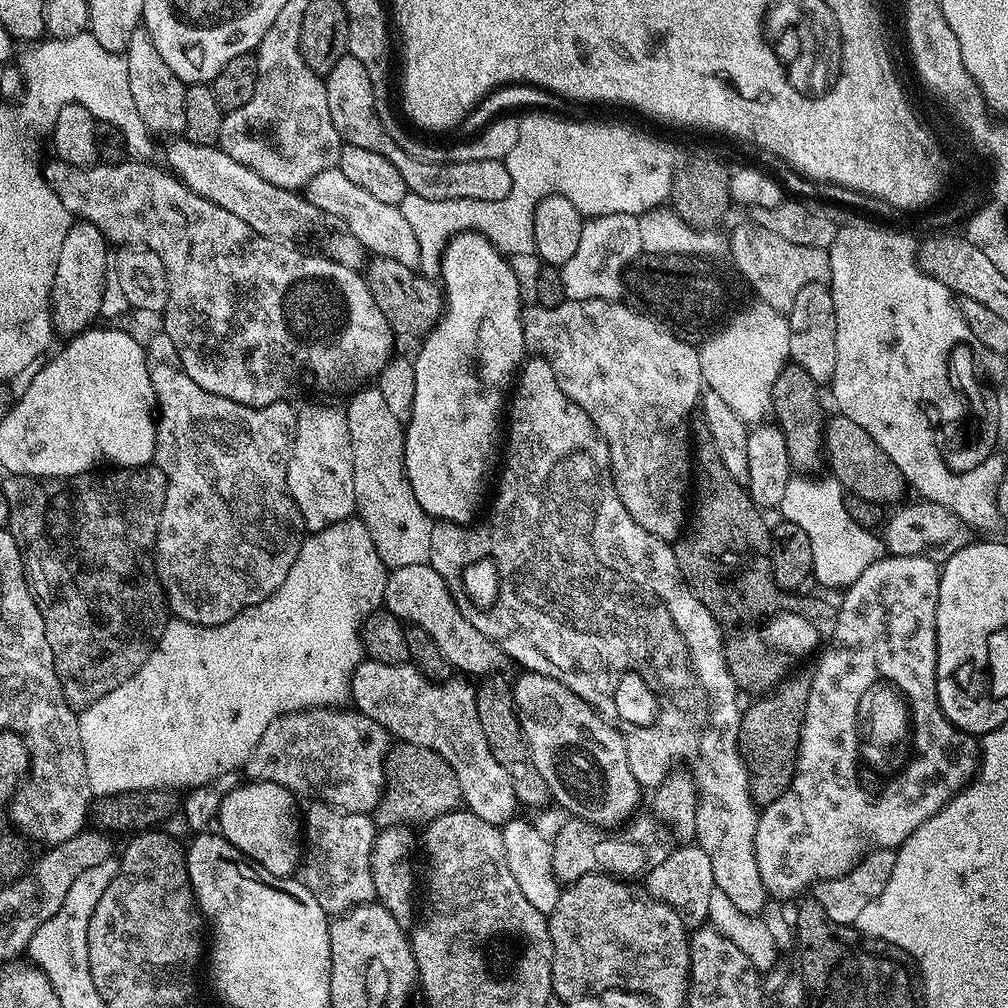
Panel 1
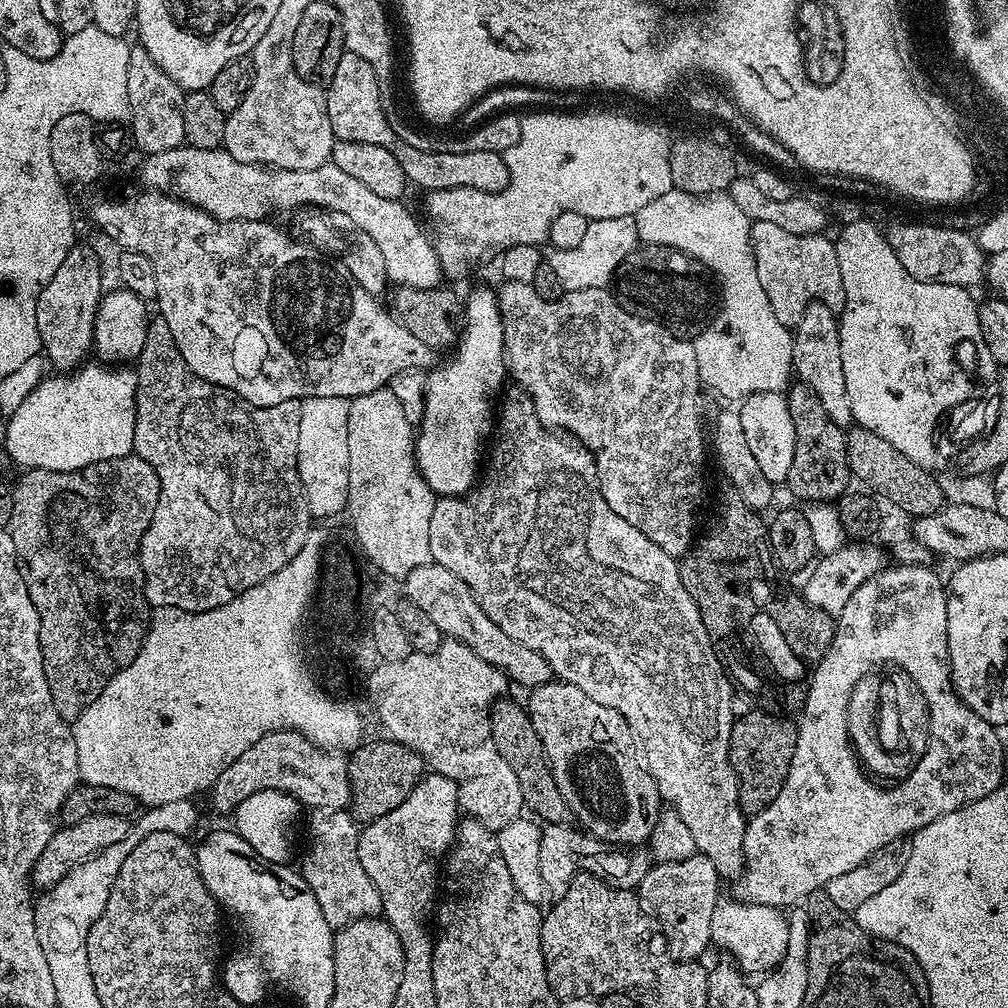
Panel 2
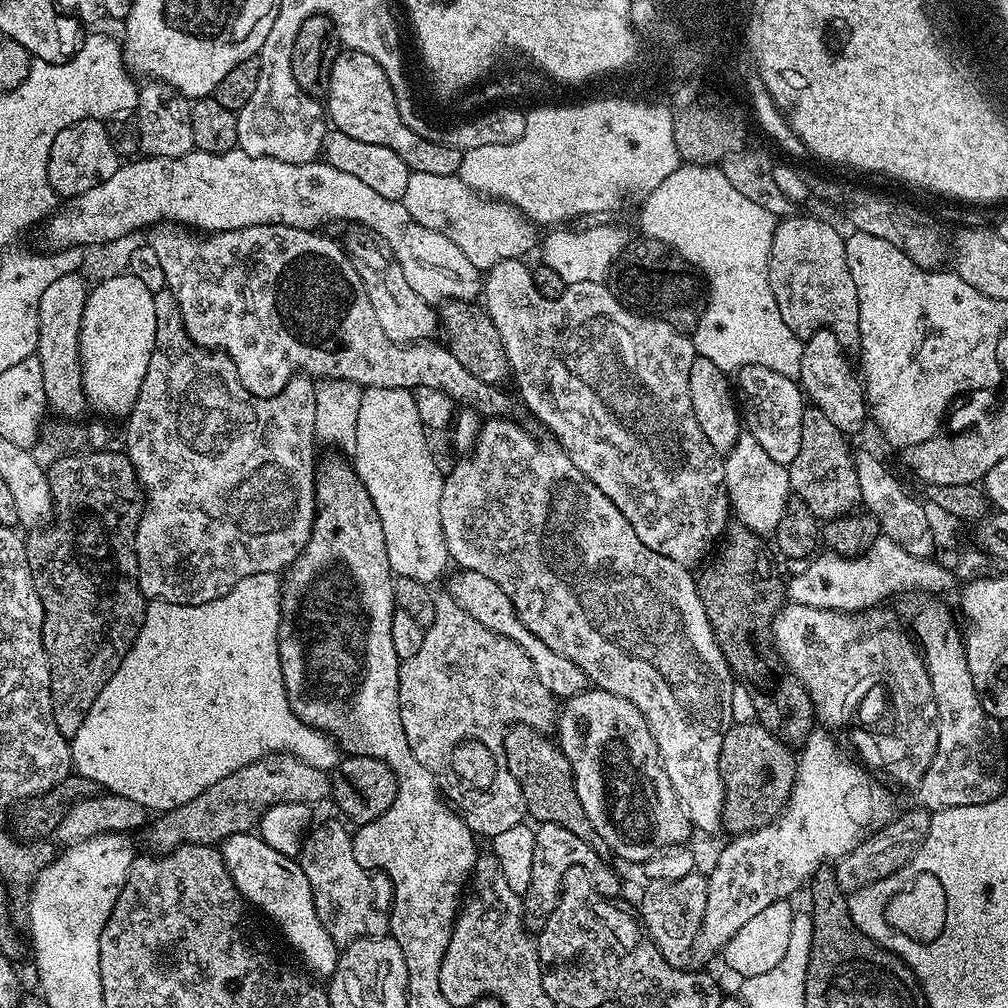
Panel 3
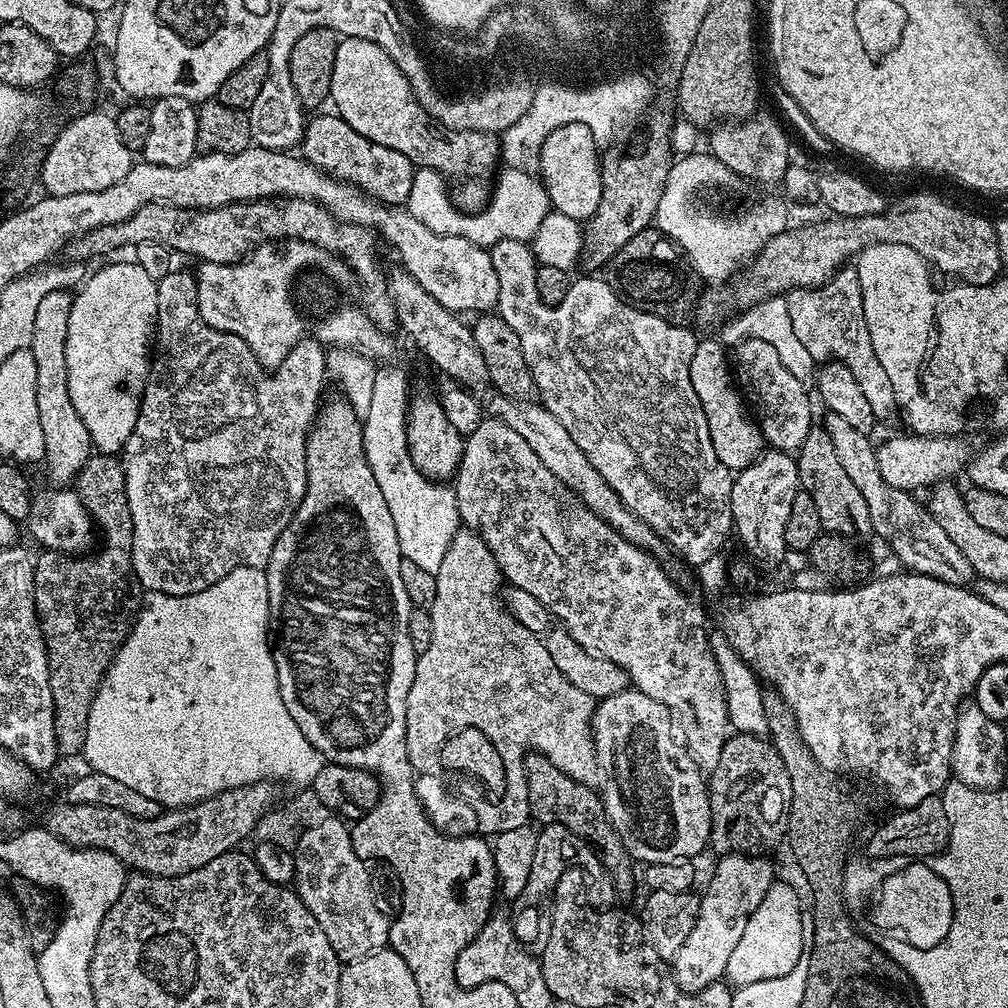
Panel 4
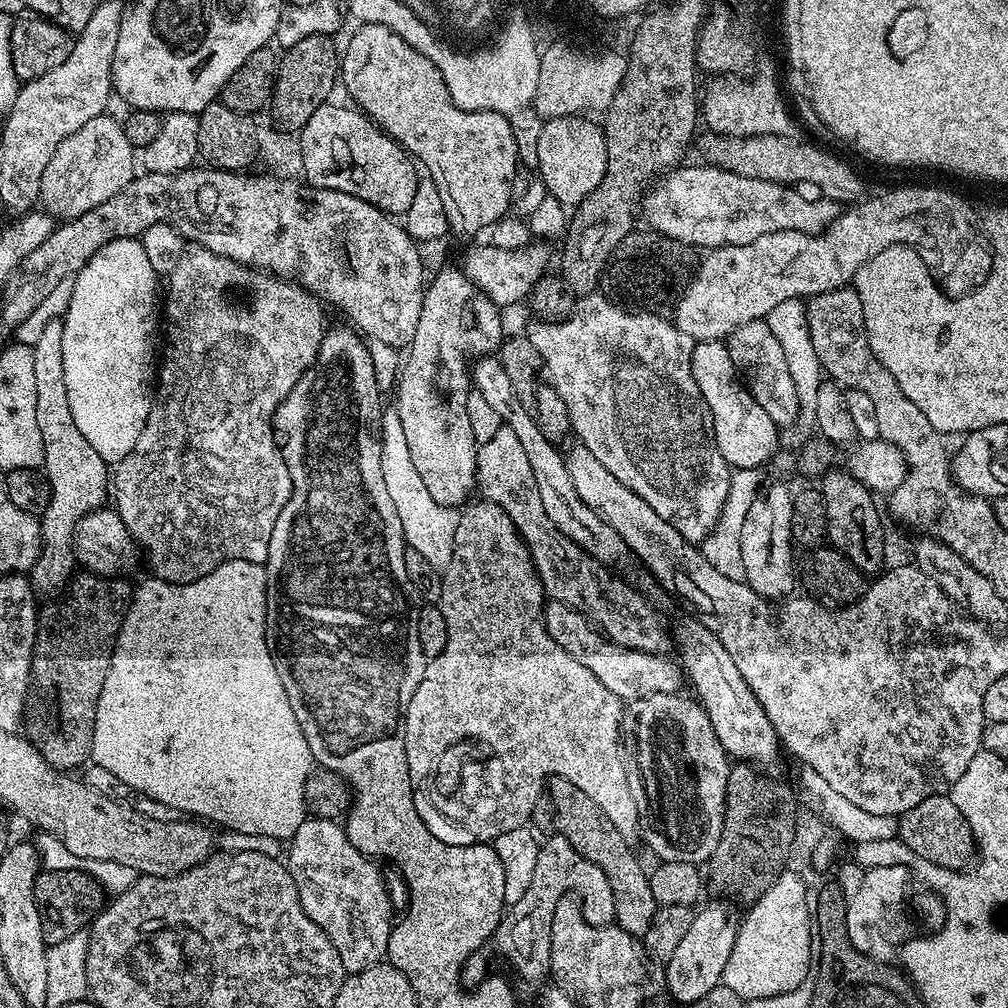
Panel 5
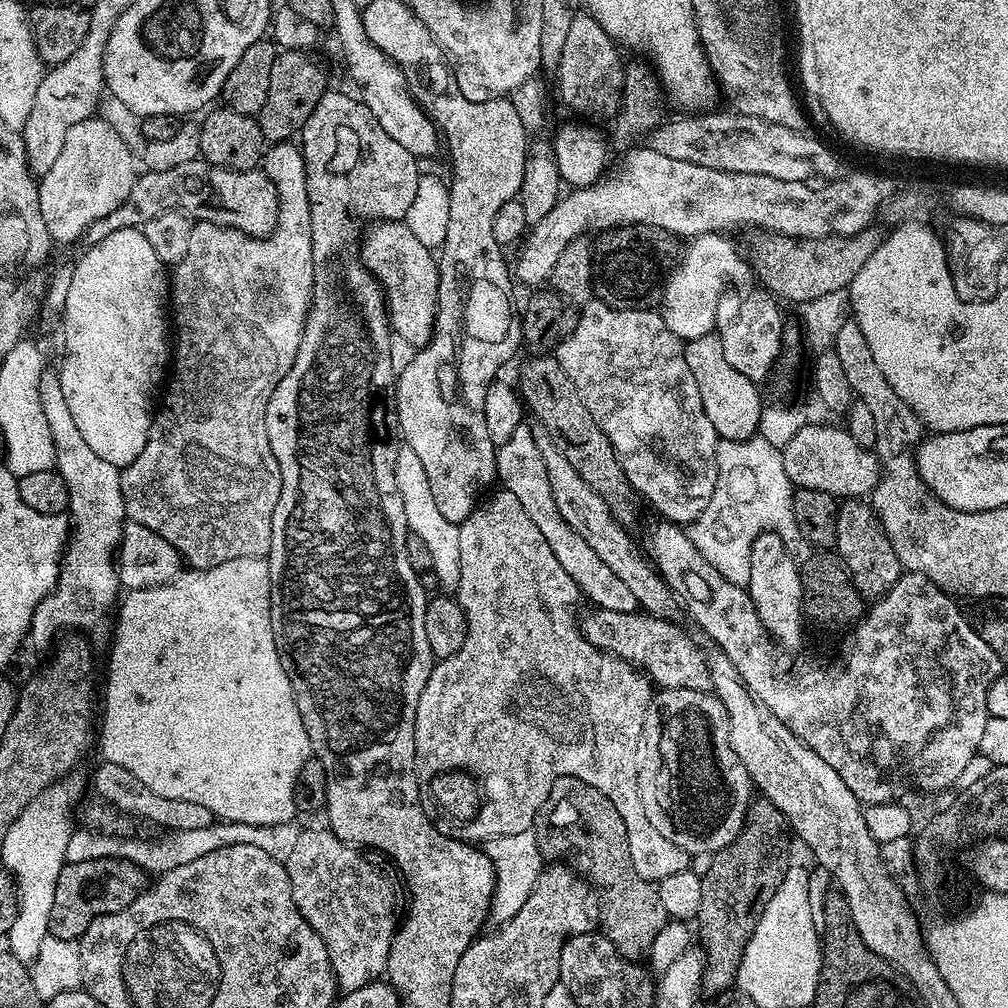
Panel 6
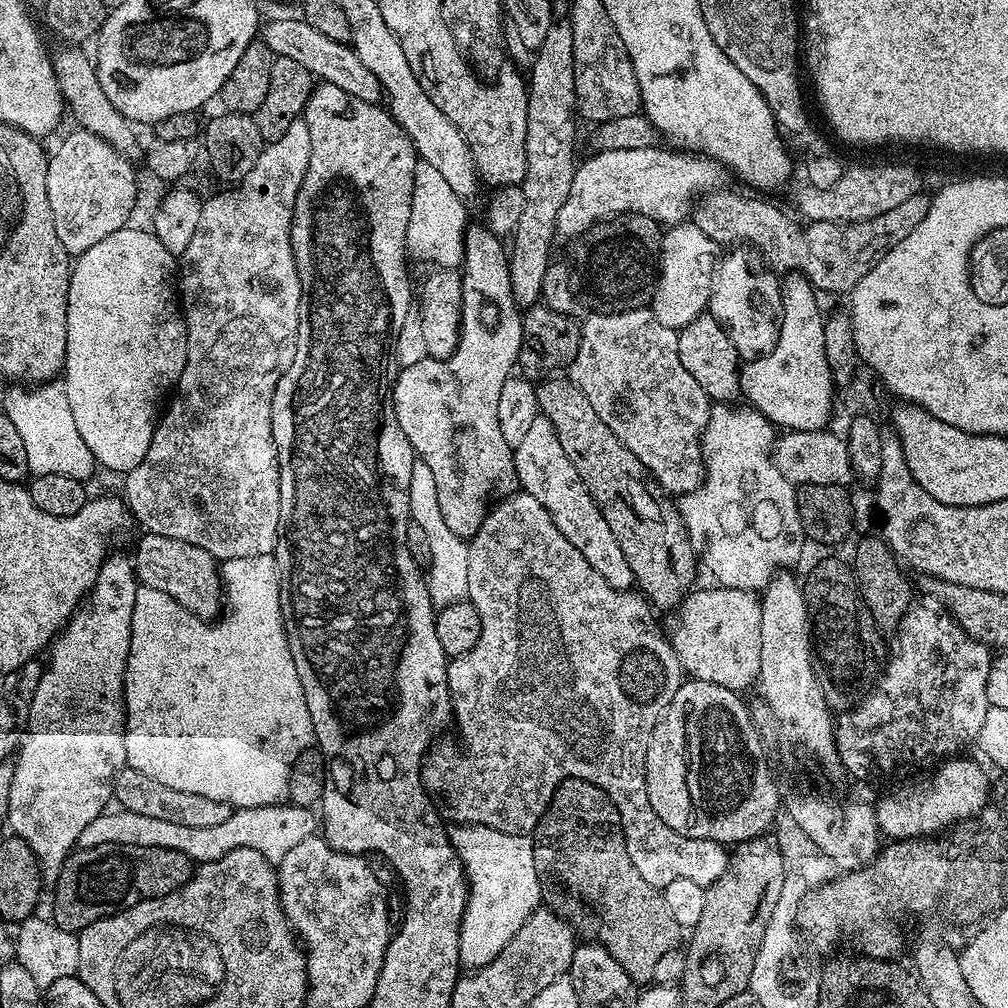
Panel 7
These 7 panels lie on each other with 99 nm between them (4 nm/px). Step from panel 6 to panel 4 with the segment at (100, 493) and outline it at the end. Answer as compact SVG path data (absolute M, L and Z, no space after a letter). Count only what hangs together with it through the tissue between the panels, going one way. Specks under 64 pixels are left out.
M56 288L42 298L34 317L31 347L34 366L38 366L38 419L42 422L44 439L43 463L48 464L48 476L58 484L56 486L71 485L82 466L94 455L90 430L86 430L86 422L78 418L78 410L74 410L74 402L70 402L70 382L66 374L66 334L70 330L72 297L71 291Z

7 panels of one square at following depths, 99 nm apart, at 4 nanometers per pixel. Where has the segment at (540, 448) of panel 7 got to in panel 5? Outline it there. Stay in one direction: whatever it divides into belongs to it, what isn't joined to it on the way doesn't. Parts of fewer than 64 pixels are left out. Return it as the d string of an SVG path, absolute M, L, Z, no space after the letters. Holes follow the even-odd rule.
M501 426L498 430L498 434L494 434L494 438L490 438L490 442L486 442L485 444L479 445L476 450L476 482L478 485L478 492L483 499L489 500L490 502L494 502L495 504L500 504L506 510L506 514L508 517L514 522L514 526L516 527L516 531L520 533L521 538L524 539L524 543L528 545L528 552L532 556L532 565L536 568L536 573L540 576L540 582L544 586L545 593L553 600L560 600L563 604L568 605L570 608L576 608L581 612L584 616L587 616L589 620L592 621L593 624L596 625L597 628L600 629L601 632L604 633L608 639L614 641L615 644L620 644L623 648L633 648L634 650L638 650L639 652L654 652L657 654L667 653L667 648L669 644L670 648L670 632L666 627L664 628L664 620L659 616L658 613L655 612L653 601L649 600L647 596L644 595L643 592L640 591L639 588L633 586L631 583L628 584L624 580L619 580L616 576L611 576L609 569L605 567L605 565L600 564L596 561L593 556L590 554L586 554L583 549L579 548L579 546L574 543L574 541L569 538L569 536L564 536L558 531L557 528L552 525L550 522L550 518L546 518L546 510L542 510L542 498L538 494L538 482L534 482L534 470L530 470L530 462L526 458L526 450L522 450L522 442L518 442L518 434L514 434L514 430L510 430L507 426ZM618 620L622 620L622 622L618 622ZM628 624L630 626L642 626L642 634L640 632L636 632L636 630L640 630L640 628L630 628L630 632L628 632Z

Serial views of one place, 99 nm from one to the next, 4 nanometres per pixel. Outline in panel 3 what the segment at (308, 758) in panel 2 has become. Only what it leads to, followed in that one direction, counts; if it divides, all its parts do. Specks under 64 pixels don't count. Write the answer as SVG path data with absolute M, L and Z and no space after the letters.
M270 752L234 770L234 774L226 774L222 782L214 782L210 790L202 790L202 794L186 802L186 806L157 815L157 820L155 817L147 829L148 844L152 847L149 849L163 854L183 844L216 846L239 832L252 832L260 823L260 815L270 806L282 802L319 806L324 799L329 799L331 790L329 773L318 770L318 766L310 766L310 762L290 752Z

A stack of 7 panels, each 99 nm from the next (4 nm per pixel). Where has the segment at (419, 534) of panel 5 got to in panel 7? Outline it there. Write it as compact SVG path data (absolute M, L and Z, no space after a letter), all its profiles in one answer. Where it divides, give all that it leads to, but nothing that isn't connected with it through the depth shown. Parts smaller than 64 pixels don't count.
M419 462L412 467L410 474L408 515L411 523L422 526L422 534L426 534L426 542L430 546L426 579L428 581L428 593L433 605L447 606L465 599L468 594L466 573L470 570L468 540L463 536L454 534L454 530L450 530L450 526L446 526L445 520L442 519L442 510L438 510L438 490L434 490L434 474L430 474L430 466Z

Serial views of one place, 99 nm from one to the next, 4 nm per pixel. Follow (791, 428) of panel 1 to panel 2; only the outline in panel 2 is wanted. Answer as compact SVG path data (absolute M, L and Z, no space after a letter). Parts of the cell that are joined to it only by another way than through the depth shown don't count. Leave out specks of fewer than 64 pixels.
M796 382L787 389L788 405L790 406L790 419L794 422L794 462L790 462L790 474L786 481L787 487L792 487L792 492L803 502L835 502L849 491L850 473L846 462L846 444L844 437L845 429L838 427L834 422L830 422L830 414L826 414L826 409L822 406L822 401L818 399L818 394L810 390L810 386Z

